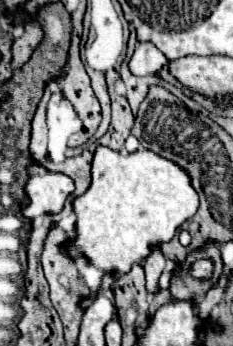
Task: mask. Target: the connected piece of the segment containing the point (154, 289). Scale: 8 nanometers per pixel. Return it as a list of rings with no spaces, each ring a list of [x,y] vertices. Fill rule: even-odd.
[[[152,245],[150,255],[144,260],[143,269],[146,278],[146,291],[149,294],[158,293],[158,280],[164,271],[166,259],[160,247]]]

